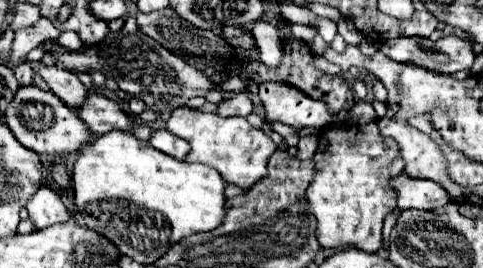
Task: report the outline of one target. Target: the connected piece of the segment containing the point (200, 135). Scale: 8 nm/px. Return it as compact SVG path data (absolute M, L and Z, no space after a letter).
M193 109L173 111L167 121L167 131L185 139L191 145L191 153L185 161L205 163L221 171L223 181L241 189L251 189L261 177L267 177L267 161L275 153L277 145L261 129L247 123L245 117L219 117L215 113L201 113Z

